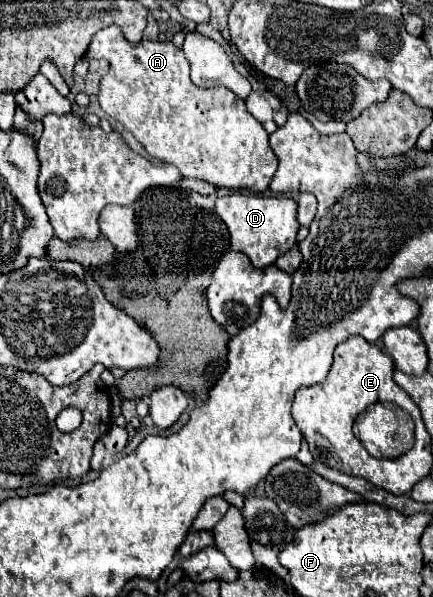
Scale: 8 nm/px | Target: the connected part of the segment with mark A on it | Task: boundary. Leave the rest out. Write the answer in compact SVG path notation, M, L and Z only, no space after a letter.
M110 25L94 35L90 43L90 57L108 59L110 63L108 73L100 81L98 101L102 111L110 119L122 123L144 145L150 157L178 167L182 177L198 179L218 189L250 189L254 193L268 189L274 171L278 169L278 157L268 145L268 133L248 113L244 101L238 99L230 89L202 89L194 85L188 77L186 57L172 41L142 39L138 45L132 45L122 35L120 27Z

